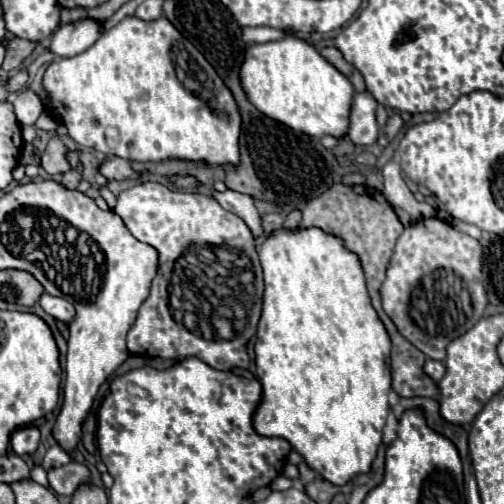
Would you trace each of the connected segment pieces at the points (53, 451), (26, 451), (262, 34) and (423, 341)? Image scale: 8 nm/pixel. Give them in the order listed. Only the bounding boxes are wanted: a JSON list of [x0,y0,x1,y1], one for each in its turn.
[[43,445,71,469],[11,427,39,455],[243,27,287,43],[381,217,487,361]]

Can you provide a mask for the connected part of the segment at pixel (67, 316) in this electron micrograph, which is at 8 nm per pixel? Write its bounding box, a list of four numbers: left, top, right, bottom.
[39,293,75,323]

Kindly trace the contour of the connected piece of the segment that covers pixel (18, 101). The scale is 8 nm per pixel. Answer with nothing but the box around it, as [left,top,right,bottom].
[13,89,45,125]

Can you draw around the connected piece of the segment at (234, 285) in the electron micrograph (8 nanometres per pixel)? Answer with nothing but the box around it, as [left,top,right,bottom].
[115,181,263,371]

